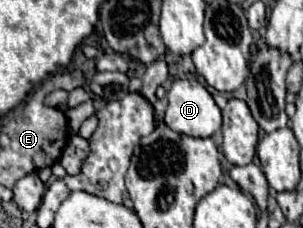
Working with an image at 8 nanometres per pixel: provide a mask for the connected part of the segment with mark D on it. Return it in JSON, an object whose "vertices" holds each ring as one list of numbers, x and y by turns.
{"vertices":[[177,80,167,92,167,98,169,98,169,106,165,112,165,124,171,130,193,138,211,138,221,128,221,112,215,100,197,80]]}

